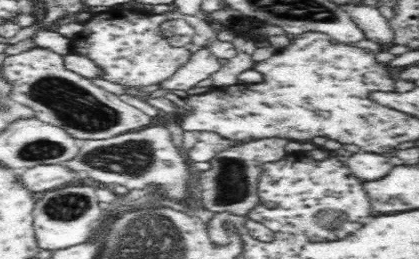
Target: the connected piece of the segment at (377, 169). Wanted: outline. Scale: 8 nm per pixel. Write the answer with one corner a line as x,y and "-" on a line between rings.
361,150
359,154
353,154
347,160
347,166
351,168
353,176
359,178
361,182
371,182
371,180
379,180
385,178
395,166
401,166
403,161
395,158
394,155
379,156
379,154
367,154

